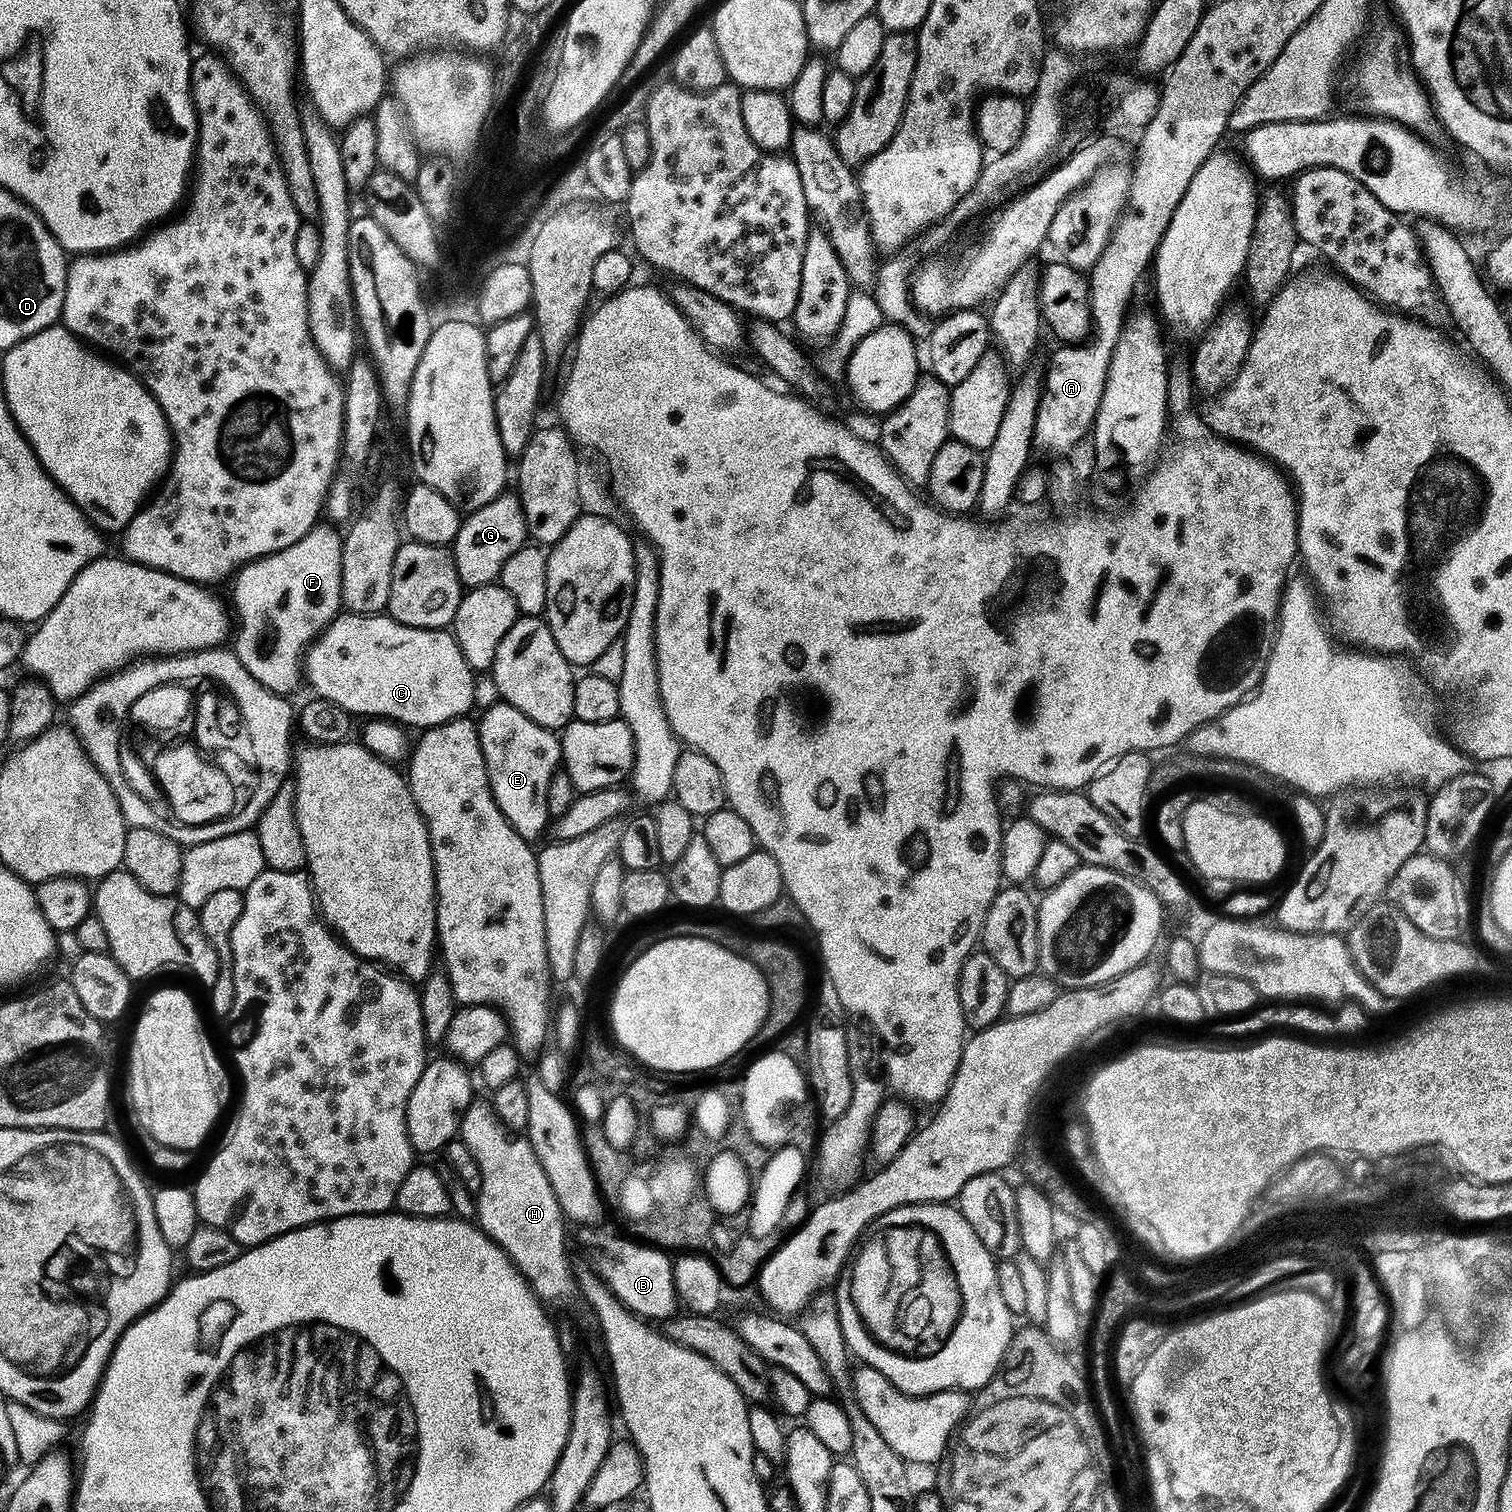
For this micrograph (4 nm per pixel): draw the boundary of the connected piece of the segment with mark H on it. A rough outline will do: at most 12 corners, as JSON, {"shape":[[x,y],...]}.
{"shape":[[489,1101],[458,1138],[482,1173],[475,1219],[541,1301],[578,1292],[529,1141]]}

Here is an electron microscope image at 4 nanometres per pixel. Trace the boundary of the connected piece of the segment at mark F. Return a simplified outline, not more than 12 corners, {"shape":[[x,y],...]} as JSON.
{"shape":[[323,522],[232,584],[235,659],[302,684],[342,611],[342,536]]}

